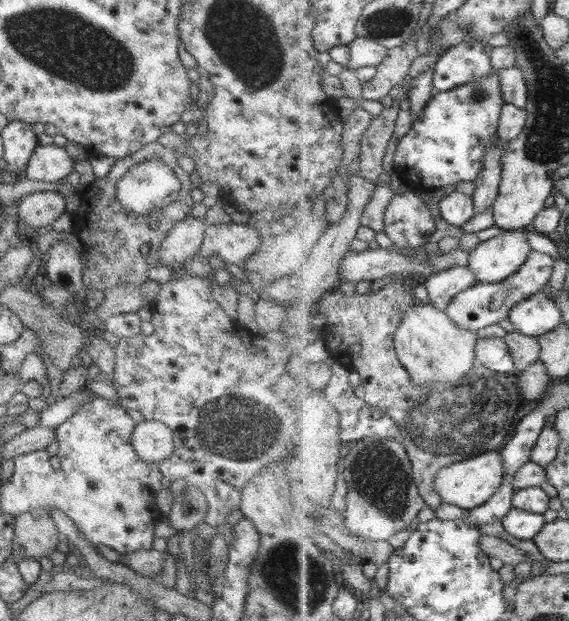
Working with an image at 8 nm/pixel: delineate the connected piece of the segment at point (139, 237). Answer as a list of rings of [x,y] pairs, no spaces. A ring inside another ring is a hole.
[[[155,141],[147,143],[136,154],[130,155],[128,161],[118,160],[106,176],[90,182],[88,186],[79,190],[80,206],[71,216],[71,230],[82,244],[80,254],[86,258],[85,268],[81,272],[85,291],[105,291],[120,284],[140,286],[148,281],[146,271],[150,267],[161,265],[157,252],[158,245],[176,222],[184,220],[191,214],[192,206],[195,204],[190,197],[193,185],[190,183],[189,174],[180,168],[176,160],[174,152],[170,149],[163,148]],[[151,159],[158,160],[171,168],[171,171],[180,180],[180,191],[176,200],[167,206],[152,210],[145,215],[135,214],[130,210],[125,210],[116,201],[116,183],[132,163]]]

